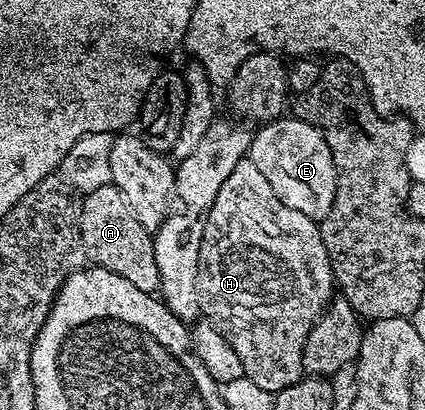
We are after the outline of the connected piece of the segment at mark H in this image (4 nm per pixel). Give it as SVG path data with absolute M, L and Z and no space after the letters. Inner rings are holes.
M242 159L238 162L238 166L234 166L230 178L226 178L226 182L222 182L222 186L218 190L218 198L214 198L214 206L210 206L210 214L206 218L206 226L202 230L202 246L198 254L196 293L198 294L200 316L209 320L218 330L218 334L222 334L222 338L226 338L226 342L230 342L230 346L234 346L234 354L238 354L238 359L242 362L244 375L250 382L254 382L254 386L262 386L262 390L275 394L286 390L286 386L294 386L294 382L298 382L305 375L302 366L302 350L306 346L306 338L312 327L315 326L318 317L328 309L328 305L334 299L332 263L326 254L326 242L322 242L319 223L299 210L286 206L286 202L282 202L278 198L278 194L274 194L270 182L266 182L265 176L250 159Z

